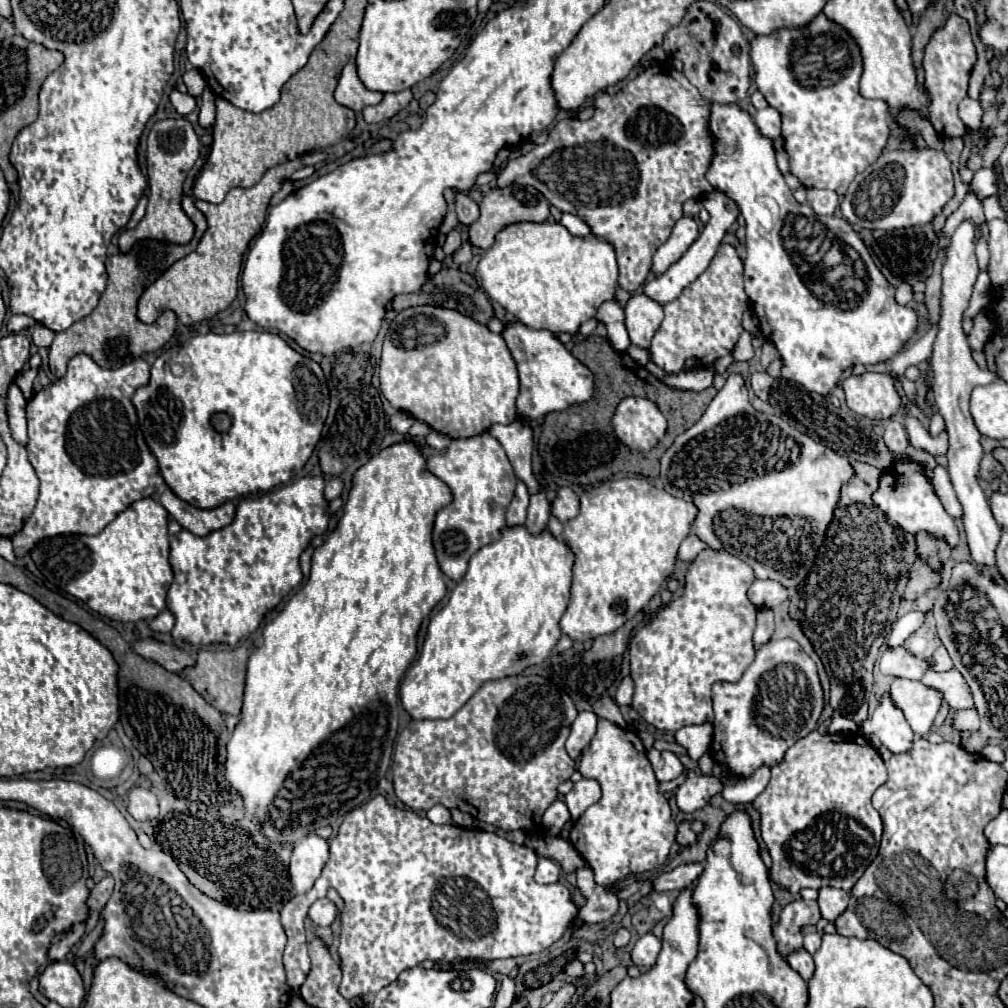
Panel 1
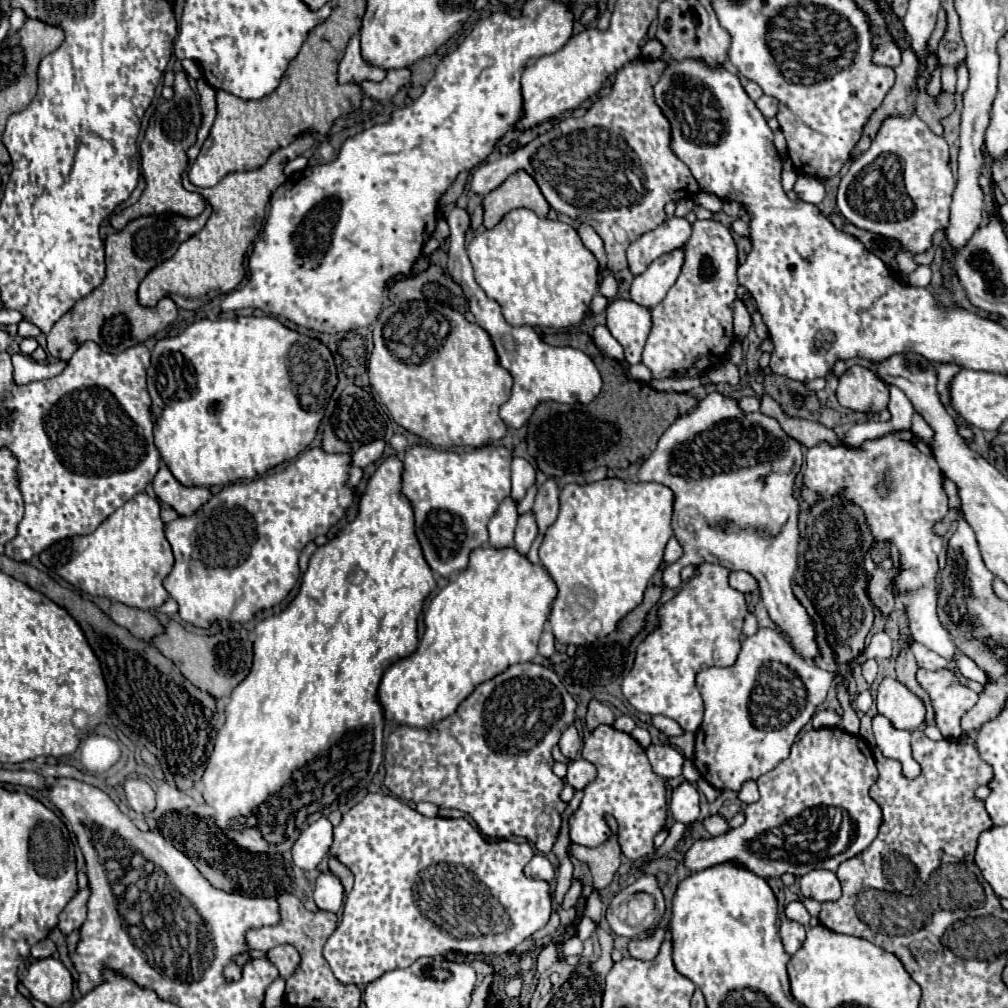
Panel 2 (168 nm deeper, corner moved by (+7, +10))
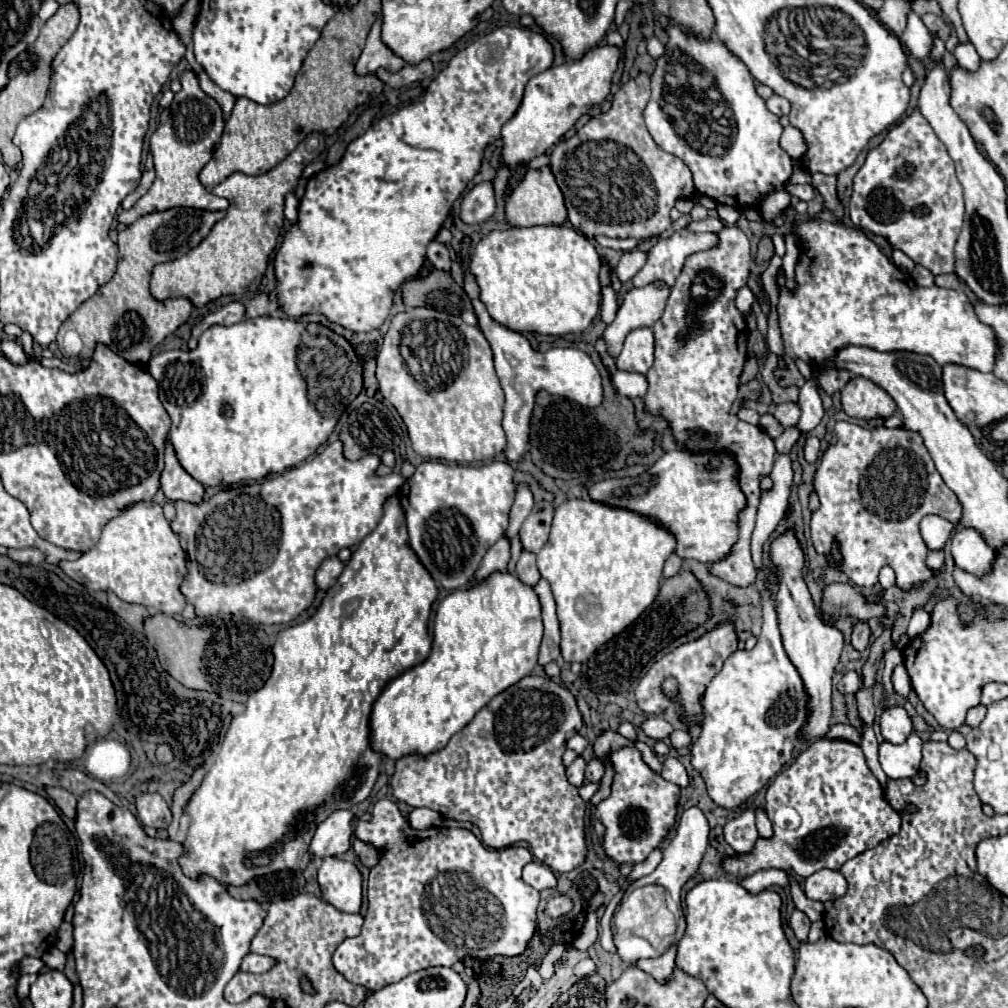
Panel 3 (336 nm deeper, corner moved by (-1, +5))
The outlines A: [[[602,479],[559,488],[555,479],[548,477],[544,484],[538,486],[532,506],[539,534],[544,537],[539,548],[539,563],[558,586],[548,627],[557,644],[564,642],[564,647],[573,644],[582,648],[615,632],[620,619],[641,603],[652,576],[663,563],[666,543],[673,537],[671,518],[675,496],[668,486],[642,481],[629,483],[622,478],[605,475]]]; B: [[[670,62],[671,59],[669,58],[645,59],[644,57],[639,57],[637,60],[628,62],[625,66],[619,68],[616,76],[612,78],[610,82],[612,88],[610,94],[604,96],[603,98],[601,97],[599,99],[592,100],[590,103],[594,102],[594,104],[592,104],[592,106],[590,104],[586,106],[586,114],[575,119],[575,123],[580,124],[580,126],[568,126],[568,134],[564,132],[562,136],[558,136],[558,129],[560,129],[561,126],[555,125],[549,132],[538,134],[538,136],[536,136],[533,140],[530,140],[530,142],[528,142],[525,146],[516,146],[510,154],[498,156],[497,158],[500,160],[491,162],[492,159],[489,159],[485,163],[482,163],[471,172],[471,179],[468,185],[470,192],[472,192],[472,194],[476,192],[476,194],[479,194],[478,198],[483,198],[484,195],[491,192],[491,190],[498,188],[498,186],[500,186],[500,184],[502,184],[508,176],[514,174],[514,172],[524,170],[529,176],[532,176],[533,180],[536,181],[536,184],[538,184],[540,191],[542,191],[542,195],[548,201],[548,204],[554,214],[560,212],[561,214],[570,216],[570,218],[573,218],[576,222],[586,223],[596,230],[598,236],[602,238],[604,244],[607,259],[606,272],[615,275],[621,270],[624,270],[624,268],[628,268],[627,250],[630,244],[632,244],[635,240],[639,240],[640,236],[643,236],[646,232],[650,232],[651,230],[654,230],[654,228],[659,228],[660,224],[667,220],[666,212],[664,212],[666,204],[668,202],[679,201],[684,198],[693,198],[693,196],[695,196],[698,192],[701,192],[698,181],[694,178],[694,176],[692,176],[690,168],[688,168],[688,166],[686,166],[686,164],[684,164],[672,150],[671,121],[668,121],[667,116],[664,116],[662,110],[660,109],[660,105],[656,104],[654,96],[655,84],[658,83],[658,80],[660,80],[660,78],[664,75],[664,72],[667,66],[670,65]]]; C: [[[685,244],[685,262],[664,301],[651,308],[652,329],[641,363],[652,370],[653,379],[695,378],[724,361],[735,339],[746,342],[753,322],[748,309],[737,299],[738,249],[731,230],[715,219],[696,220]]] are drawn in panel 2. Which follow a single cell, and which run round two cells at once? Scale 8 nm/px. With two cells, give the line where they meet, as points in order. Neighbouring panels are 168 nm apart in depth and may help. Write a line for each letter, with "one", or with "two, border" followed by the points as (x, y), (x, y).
A: two, border (562, 488), (559, 491), (559, 509), (555, 520), (542, 534)
B: one
C: two, border (736, 298), (733, 301), (732, 307), (732, 333), (736, 337)

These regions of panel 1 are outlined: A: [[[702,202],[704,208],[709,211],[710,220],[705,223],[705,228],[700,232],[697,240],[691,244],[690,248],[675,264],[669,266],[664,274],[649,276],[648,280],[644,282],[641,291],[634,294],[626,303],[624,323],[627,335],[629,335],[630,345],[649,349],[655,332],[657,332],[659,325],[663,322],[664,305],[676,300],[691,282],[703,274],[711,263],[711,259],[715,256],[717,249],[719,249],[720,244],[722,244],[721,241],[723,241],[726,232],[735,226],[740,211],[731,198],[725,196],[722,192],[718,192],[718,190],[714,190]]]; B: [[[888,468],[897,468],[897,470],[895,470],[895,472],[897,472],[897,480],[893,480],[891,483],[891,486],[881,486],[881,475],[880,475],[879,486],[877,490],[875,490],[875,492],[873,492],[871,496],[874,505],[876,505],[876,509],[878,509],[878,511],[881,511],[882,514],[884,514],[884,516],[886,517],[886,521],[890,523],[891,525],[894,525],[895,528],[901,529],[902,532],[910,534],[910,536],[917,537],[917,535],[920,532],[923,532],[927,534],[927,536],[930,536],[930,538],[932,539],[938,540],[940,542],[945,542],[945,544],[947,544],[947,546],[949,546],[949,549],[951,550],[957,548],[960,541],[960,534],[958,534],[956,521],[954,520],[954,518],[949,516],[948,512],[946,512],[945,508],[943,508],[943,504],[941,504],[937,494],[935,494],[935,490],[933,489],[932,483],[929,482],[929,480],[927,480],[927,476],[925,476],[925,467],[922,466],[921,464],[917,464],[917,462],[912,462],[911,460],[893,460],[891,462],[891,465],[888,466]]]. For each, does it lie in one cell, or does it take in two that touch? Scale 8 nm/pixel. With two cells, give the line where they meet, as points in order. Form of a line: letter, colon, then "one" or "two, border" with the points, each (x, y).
A: two, border (639, 291), (651, 298), (663, 306)
B: one

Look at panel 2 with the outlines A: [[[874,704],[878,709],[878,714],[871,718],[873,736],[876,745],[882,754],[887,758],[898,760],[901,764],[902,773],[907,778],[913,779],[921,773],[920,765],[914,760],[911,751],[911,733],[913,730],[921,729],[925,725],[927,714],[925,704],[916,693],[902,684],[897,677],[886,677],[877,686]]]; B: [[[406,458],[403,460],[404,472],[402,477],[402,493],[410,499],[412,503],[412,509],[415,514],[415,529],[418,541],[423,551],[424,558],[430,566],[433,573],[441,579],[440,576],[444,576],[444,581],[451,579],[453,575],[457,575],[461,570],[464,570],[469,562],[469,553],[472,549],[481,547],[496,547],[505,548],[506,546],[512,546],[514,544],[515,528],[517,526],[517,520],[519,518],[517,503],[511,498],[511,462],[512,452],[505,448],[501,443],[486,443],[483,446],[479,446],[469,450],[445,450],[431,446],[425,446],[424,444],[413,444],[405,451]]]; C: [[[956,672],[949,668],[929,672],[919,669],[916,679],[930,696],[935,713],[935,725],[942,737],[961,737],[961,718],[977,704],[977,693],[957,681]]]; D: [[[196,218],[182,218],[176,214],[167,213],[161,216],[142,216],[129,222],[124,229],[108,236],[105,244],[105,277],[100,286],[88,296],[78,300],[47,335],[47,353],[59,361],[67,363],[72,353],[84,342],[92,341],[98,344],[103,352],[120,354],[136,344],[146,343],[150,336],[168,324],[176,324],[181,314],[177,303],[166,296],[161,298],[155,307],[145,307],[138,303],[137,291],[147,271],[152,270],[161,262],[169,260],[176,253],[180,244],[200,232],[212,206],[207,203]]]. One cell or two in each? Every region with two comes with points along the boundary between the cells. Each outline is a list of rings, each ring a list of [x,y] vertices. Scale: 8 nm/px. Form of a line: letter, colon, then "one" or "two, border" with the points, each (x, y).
A: two, border (878, 713), (882, 713), (896, 727), (908, 729), (911, 732)
B: two, border (510, 495), (508, 494), (500, 502), (487, 523), (488, 545)
C: one
D: one

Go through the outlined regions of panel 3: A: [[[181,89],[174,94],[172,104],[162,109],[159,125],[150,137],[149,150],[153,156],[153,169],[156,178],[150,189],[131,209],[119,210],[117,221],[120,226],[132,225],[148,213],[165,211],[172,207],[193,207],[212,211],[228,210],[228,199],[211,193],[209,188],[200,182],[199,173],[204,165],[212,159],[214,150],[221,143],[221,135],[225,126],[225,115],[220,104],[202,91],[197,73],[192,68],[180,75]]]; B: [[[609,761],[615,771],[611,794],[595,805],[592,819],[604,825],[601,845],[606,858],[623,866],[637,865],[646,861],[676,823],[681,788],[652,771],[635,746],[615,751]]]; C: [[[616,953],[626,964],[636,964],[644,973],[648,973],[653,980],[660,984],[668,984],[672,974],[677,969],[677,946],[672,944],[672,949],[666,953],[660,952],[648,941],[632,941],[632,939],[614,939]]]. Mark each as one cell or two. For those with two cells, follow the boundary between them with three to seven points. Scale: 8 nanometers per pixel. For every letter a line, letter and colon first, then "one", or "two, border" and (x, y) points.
A: one
B: one
C: two, border (659, 953), (655, 957), (639, 959), (634, 963)

